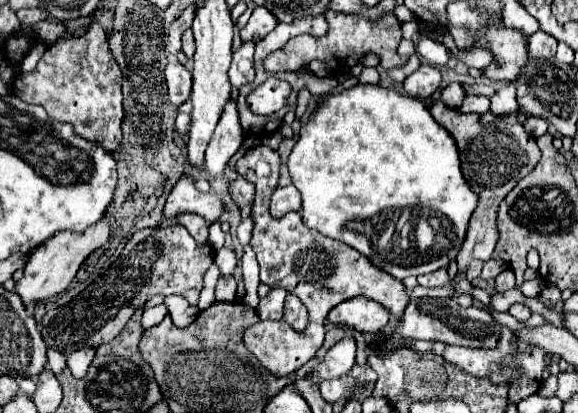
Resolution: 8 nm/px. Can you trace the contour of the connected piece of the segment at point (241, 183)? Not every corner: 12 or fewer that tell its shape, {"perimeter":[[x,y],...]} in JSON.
{"perimeter":[[238,176],[230,182],[230,196],[238,208],[254,200],[254,184]]}

